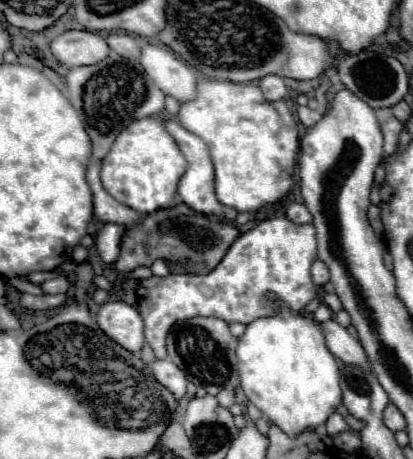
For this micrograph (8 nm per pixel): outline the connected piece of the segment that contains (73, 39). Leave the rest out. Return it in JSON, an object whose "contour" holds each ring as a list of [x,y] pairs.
{"contour":[[[66,31],[50,41],[52,55],[66,67],[94,65],[110,53],[106,39],[92,31]]]}

